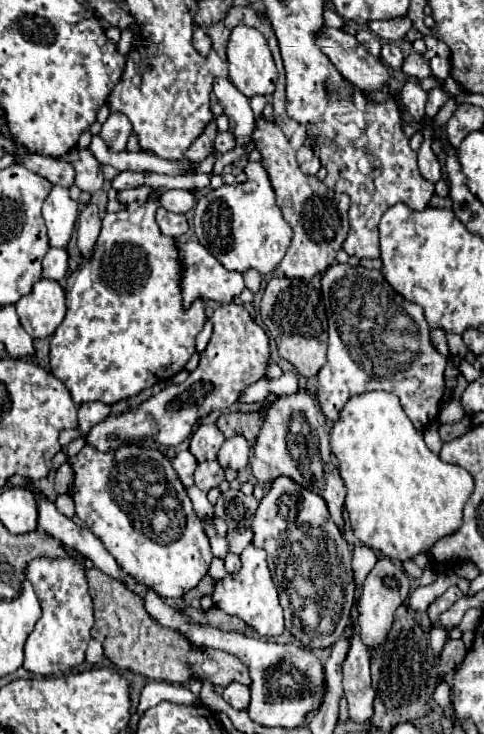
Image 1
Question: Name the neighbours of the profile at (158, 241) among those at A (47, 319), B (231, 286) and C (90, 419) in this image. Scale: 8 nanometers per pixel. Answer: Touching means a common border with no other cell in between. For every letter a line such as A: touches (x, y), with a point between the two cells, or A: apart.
A: touches (64, 315)
B: touches (179, 281)
C: touches (95, 401)

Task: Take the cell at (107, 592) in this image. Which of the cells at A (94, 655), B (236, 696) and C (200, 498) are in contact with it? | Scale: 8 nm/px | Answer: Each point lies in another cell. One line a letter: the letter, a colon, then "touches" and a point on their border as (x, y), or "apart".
A: touches (100, 644)
B: touches (238, 682)
C: apart

